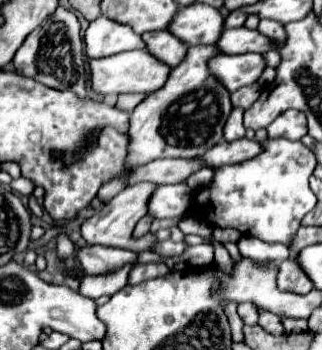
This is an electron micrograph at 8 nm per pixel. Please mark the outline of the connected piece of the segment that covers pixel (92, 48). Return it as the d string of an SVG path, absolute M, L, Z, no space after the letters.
M100 16L98 20L90 22L84 34L84 44L86 44L86 54L90 58L104 58L146 46L142 36L134 34L130 26L114 22L106 16Z

